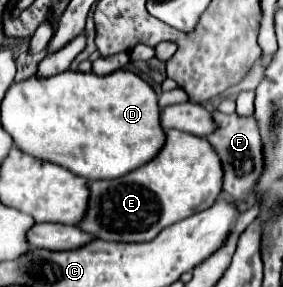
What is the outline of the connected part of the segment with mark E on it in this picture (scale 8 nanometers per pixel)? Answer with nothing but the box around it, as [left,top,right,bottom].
[80,129,224,241]

